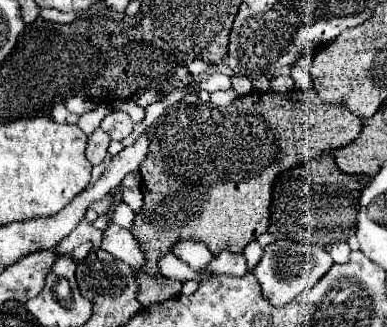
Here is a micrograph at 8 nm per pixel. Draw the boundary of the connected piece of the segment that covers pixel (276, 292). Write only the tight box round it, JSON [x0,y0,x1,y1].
[253,238,333,306]

